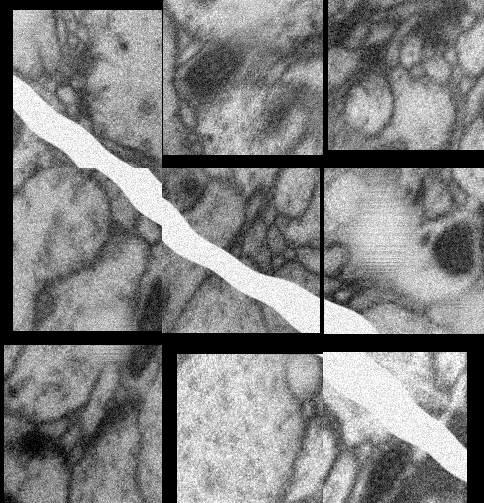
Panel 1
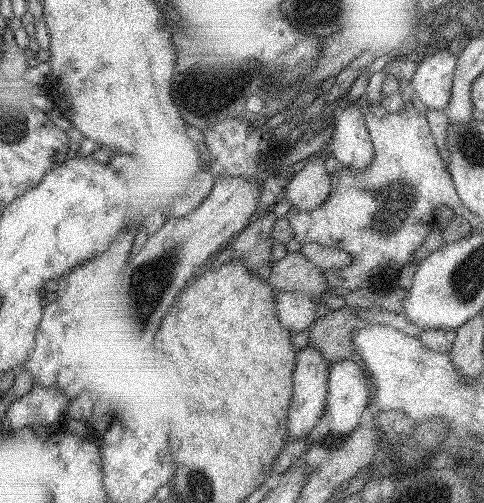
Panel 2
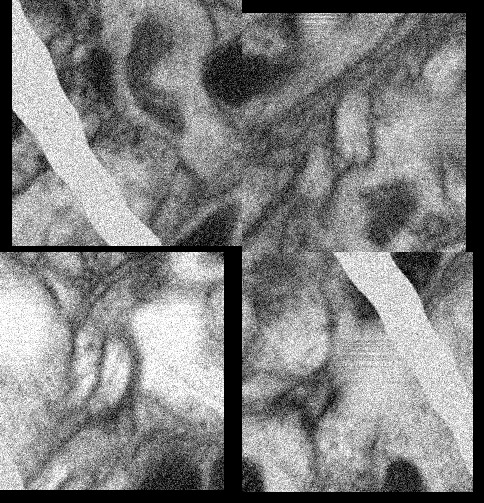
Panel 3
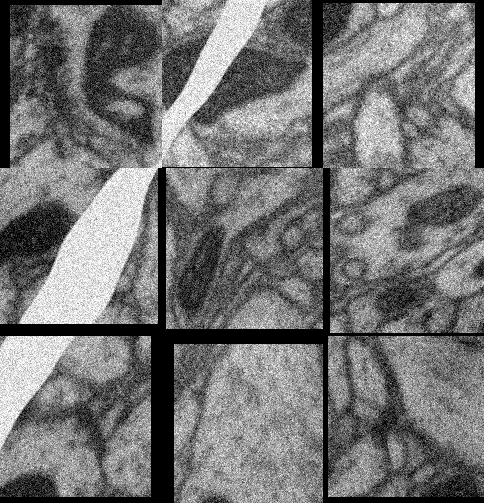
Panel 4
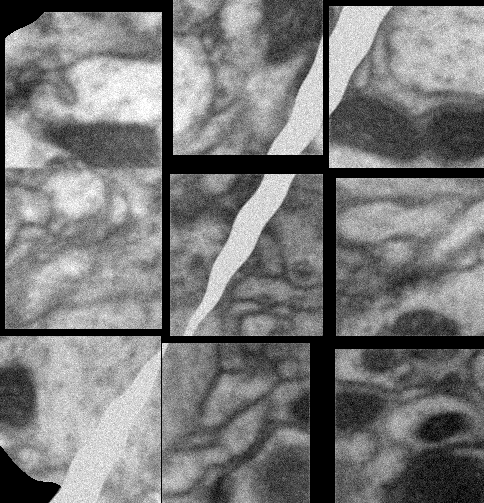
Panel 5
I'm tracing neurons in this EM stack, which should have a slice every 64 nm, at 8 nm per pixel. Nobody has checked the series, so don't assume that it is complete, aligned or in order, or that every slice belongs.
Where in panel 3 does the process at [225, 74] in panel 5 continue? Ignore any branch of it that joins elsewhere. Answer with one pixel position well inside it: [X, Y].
[165, 155]

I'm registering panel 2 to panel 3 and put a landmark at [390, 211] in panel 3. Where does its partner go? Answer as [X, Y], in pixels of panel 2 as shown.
[396, 203]

